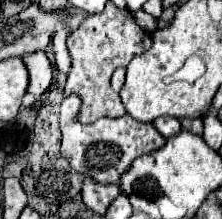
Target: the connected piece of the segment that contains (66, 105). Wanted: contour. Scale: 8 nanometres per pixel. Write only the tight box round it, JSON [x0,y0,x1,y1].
[60,97,164,183]

